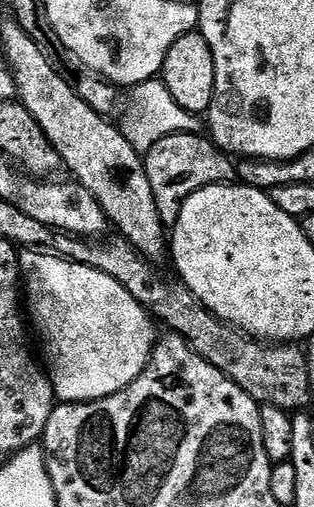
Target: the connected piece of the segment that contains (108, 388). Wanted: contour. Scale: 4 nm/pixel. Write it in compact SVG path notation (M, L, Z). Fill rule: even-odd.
M37 249L19 252L18 272L24 286L24 305L30 308L28 321L33 332L35 329L42 340L42 353L46 356L44 368L59 402L99 401L111 397L145 371L156 344L155 322L148 310L136 303L136 299L132 299L132 295L128 295L126 288L116 283L112 275L104 275L104 271L96 271Z

